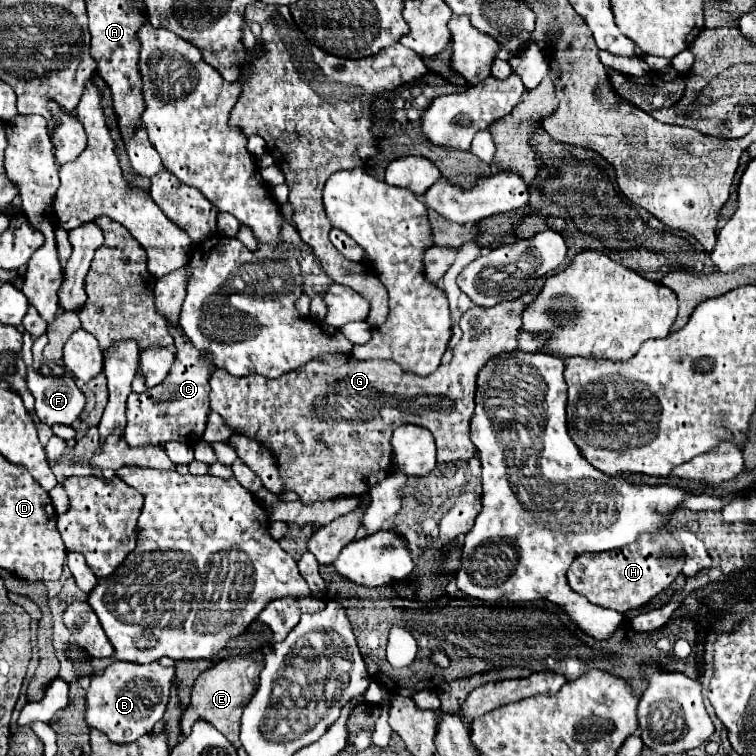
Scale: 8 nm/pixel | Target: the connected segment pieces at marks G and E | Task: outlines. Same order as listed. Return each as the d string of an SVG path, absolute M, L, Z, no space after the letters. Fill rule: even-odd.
M527 297L515 303L499 303L495 307L471 307L461 319L459 327L463 331L463 343L453 349L453 359L449 365L441 365L429 377L417 377L405 373L393 361L357 361L349 355L325 355L315 359L301 369L295 369L277 379L265 379L261 375L233 377L221 369L211 373L211 411L225 417L225 423L245 435L253 437L259 445L267 447L279 467L281 479L285 481L285 491L295 491L299 501L315 503L347 495L367 493L369 487L379 483L391 471L391 433L403 423L415 423L427 427L437 443L437 463L449 463L457 459L471 459L475 445L469 439L471 417L475 409L477 373L489 359L517 349L517 331L521 329L521 311L527 307Z
M251 651L247 655L235 655L221 659L219 663L213 663L207 671L203 671L191 691L191 703L183 713L181 719L181 731L183 735L191 733L191 727L197 719L205 719L213 723L231 743L239 741L239 717L243 707L249 703L249 697L257 691L257 681L259 681L259 671L263 663L263 653L261 651ZM251 655L259 655L259 661Z

